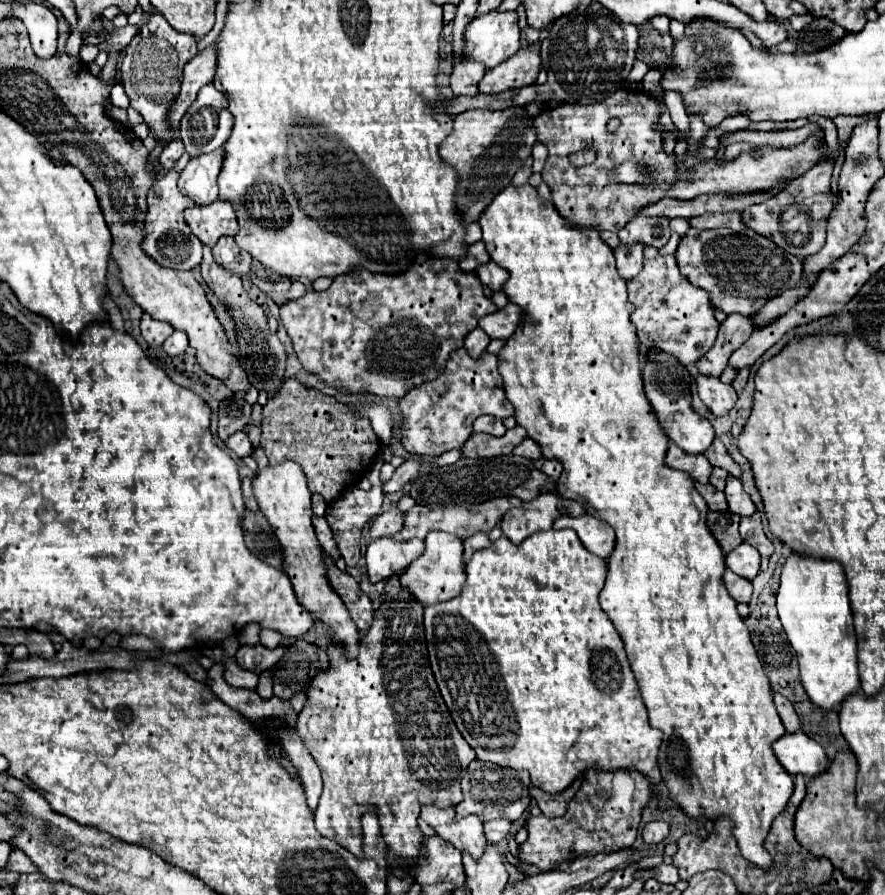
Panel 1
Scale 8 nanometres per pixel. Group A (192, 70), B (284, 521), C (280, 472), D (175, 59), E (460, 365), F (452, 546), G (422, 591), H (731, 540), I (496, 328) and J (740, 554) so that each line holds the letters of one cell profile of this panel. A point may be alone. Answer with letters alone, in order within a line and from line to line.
A
B C
D
E
F G
H
I
J

